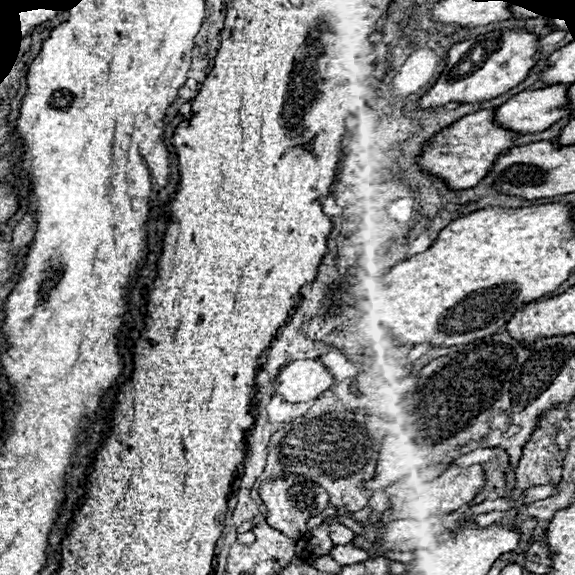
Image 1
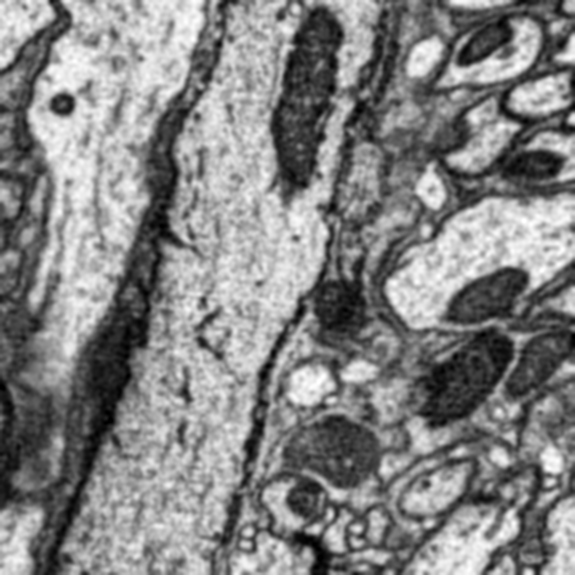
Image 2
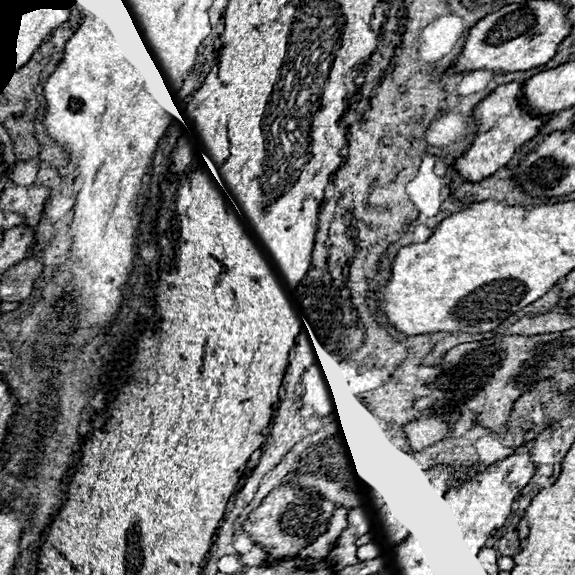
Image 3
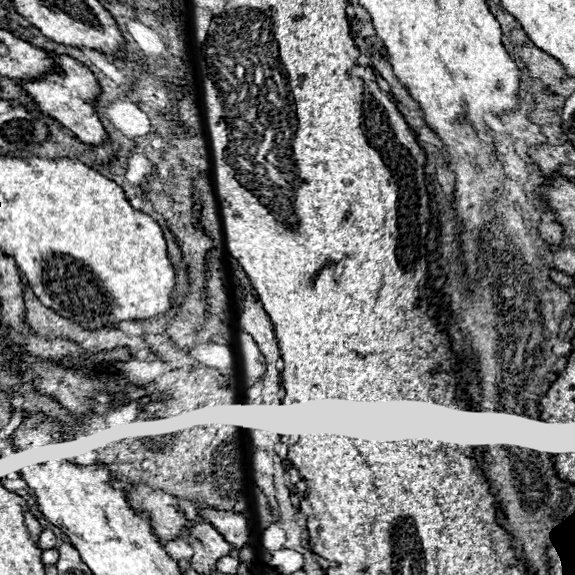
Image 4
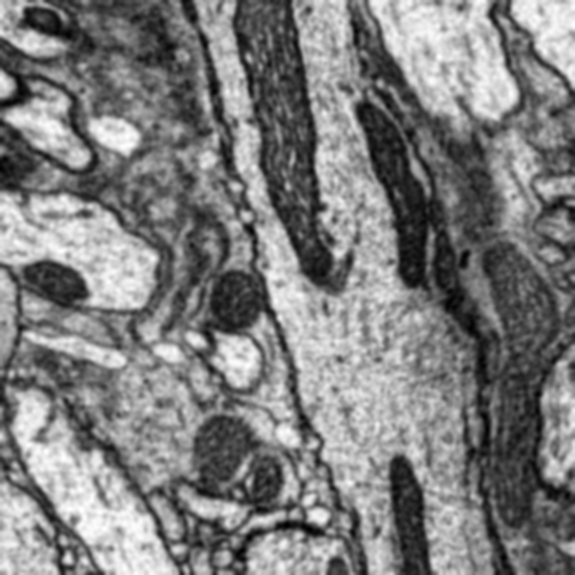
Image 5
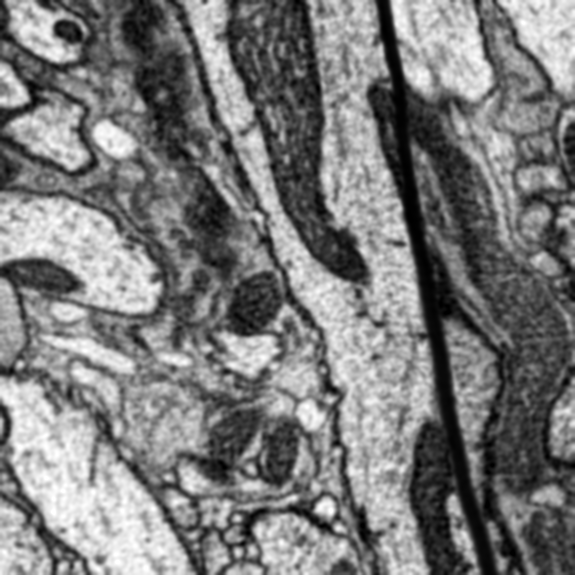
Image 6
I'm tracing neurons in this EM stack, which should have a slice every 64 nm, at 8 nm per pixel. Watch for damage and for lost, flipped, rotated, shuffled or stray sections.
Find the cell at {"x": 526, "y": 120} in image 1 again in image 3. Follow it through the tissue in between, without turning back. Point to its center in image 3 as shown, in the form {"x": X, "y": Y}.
{"x": 574, "y": 82}

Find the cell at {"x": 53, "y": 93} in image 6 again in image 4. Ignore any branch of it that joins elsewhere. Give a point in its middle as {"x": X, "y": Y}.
{"x": 67, "y": 96}

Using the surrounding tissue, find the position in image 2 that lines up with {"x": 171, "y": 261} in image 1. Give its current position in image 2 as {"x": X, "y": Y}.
{"x": 172, "y": 269}

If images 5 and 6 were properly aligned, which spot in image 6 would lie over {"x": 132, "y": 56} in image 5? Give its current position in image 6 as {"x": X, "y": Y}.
{"x": 141, "y": 68}

